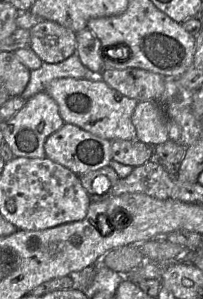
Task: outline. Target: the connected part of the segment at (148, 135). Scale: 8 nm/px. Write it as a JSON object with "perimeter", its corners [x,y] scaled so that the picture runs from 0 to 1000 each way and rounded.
{"perimeter":[[[783,334],[680,344],[650,385],[650,411],[675,441],[675,468],[778,488],[833,468],[823,395]]]}

